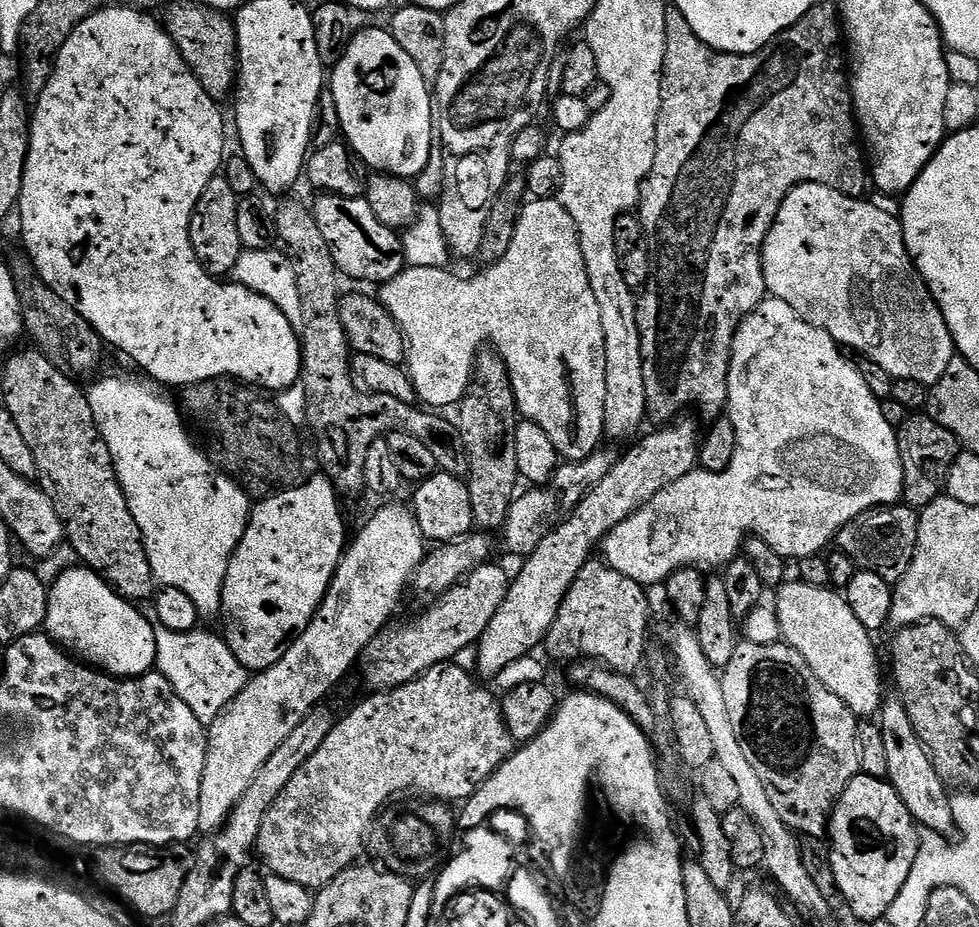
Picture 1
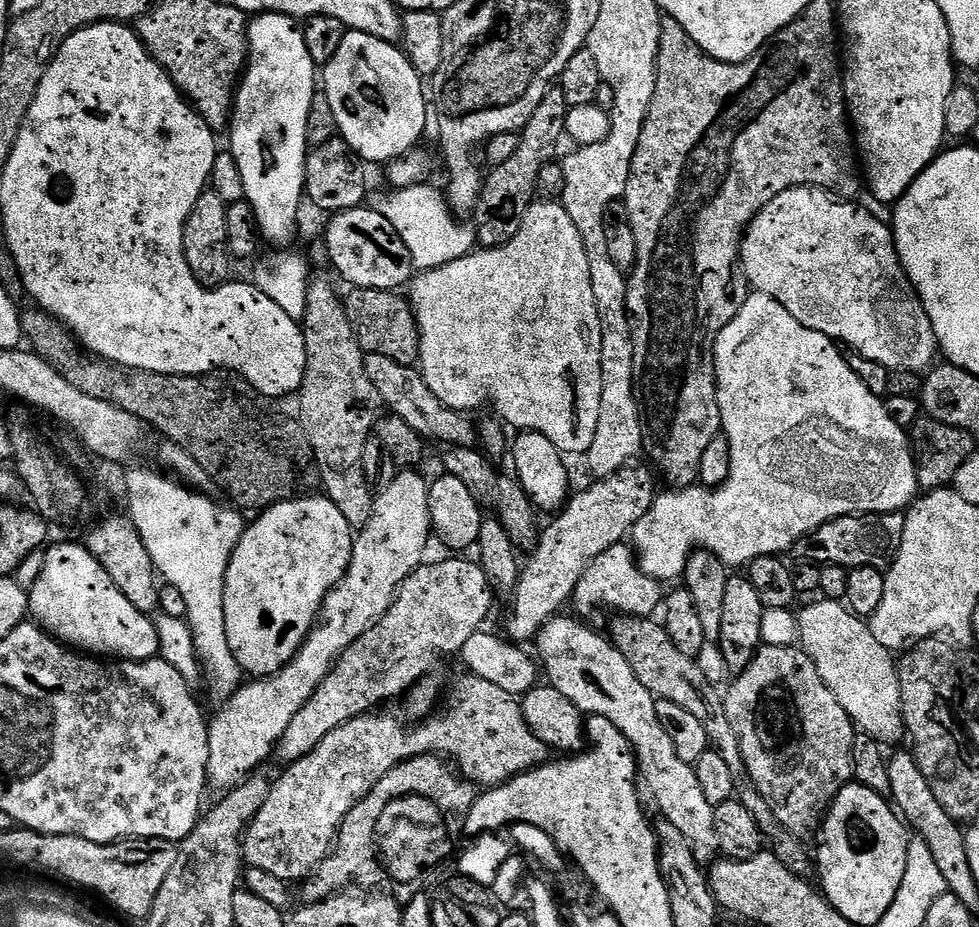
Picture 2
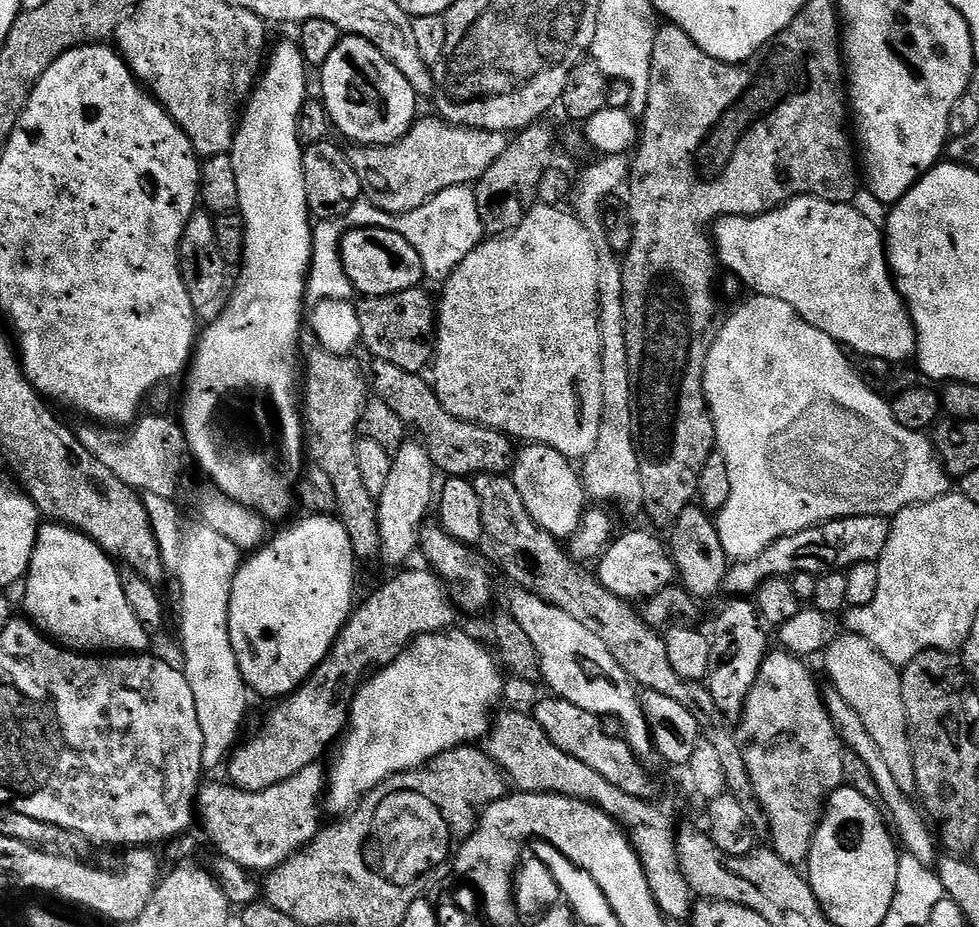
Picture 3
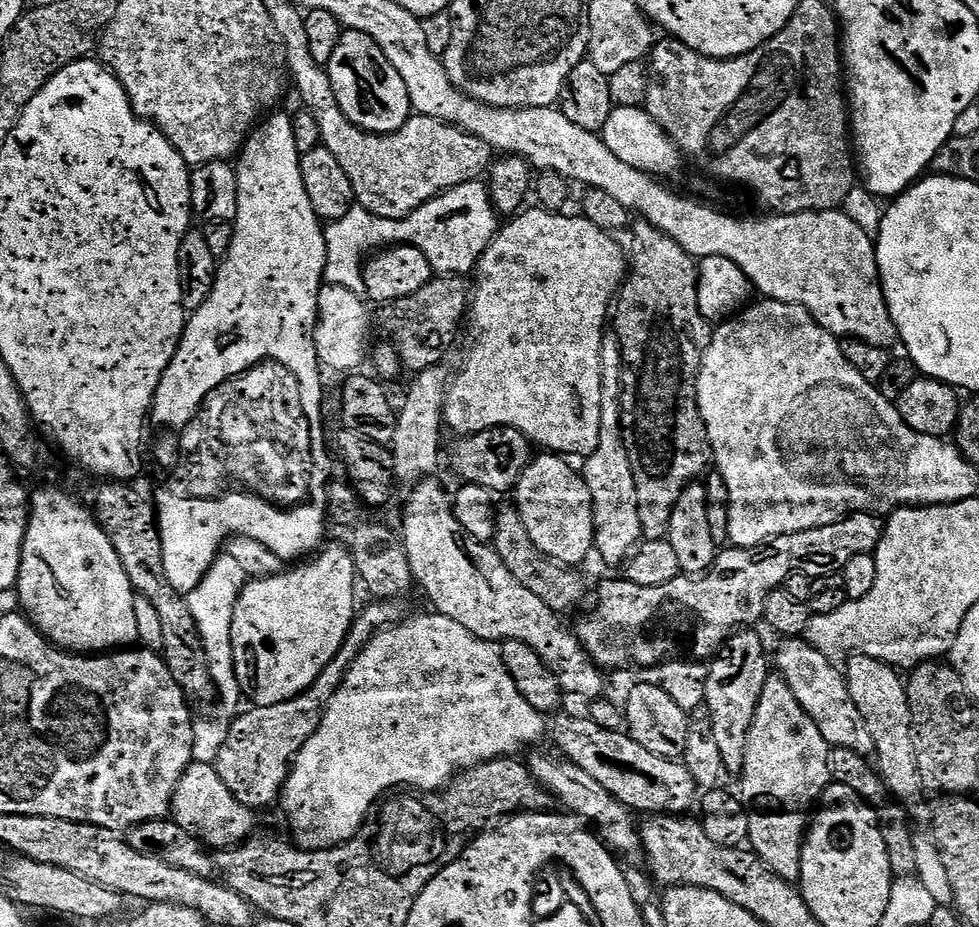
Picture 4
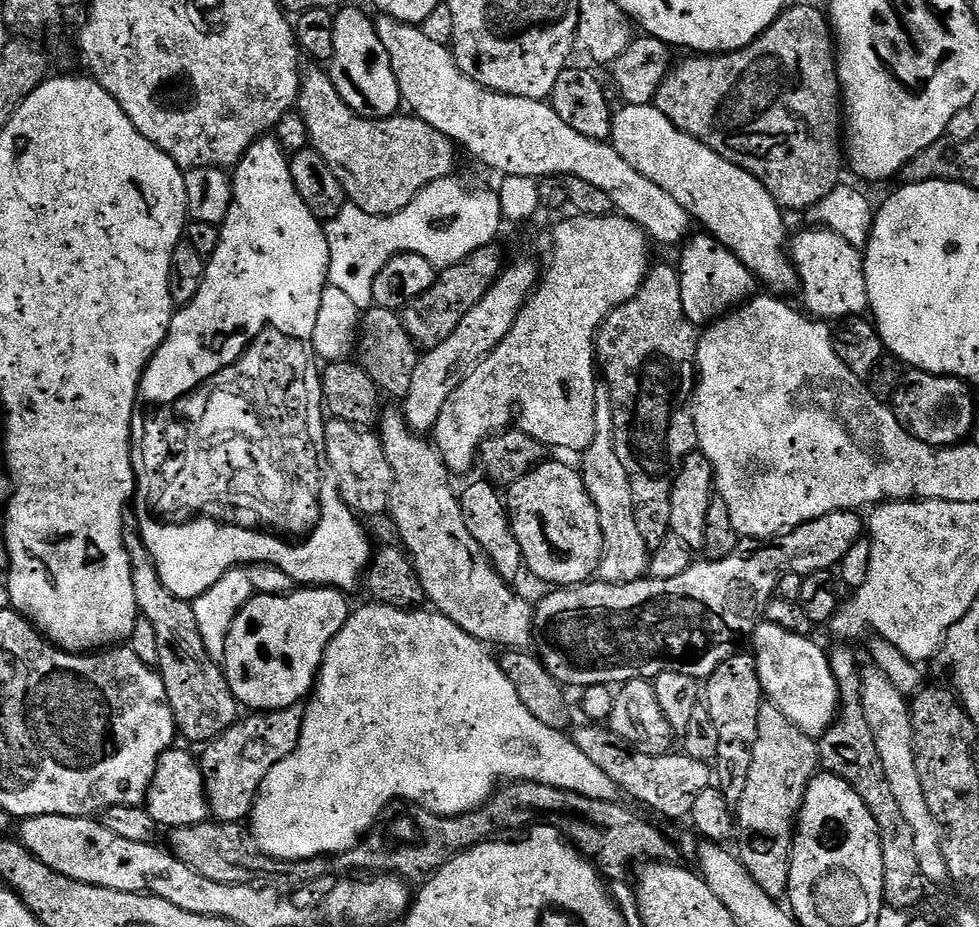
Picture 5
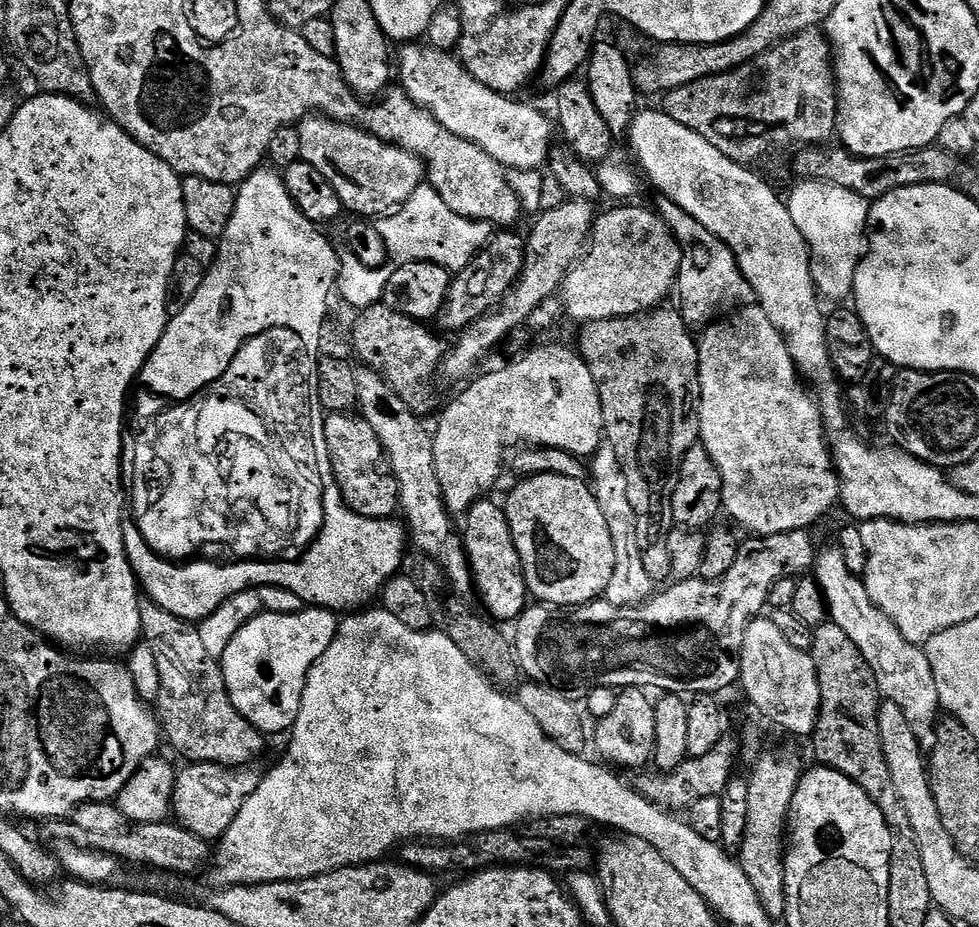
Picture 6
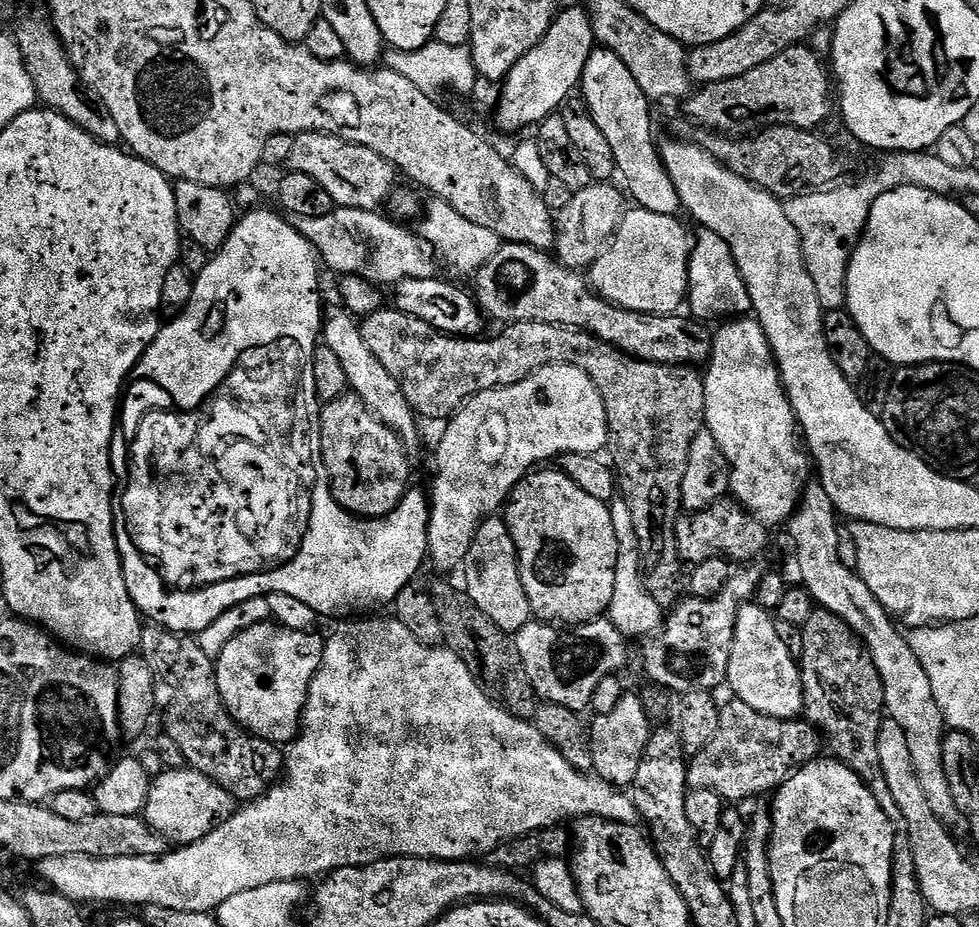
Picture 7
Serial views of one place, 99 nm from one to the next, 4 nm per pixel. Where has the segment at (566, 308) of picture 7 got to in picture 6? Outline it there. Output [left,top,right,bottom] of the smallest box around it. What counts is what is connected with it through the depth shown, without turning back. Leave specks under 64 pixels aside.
[438,230,526,334]

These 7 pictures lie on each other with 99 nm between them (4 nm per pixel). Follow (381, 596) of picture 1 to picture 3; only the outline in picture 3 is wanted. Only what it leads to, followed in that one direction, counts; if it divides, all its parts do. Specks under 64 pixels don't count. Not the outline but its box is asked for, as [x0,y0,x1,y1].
[376,442,437,566]

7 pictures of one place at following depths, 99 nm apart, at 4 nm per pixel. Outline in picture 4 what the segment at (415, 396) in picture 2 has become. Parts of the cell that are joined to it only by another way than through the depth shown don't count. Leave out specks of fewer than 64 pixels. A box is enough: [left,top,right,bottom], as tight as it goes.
[452,428,534,493]

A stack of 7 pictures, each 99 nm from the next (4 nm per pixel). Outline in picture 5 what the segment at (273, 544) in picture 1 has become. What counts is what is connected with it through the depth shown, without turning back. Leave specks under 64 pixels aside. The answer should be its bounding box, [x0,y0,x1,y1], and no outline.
[222,587,350,714]

